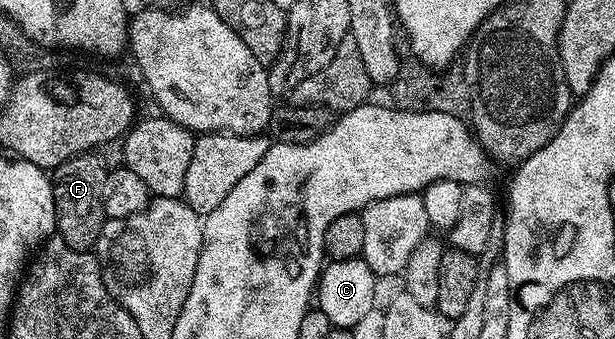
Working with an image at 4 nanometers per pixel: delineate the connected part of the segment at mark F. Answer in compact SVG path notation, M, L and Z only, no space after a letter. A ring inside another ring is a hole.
M96 154L75 156L62 162L51 173L52 197L56 211L56 232L70 246L79 252L95 249L96 239L104 228L104 183L109 169L104 168Z

